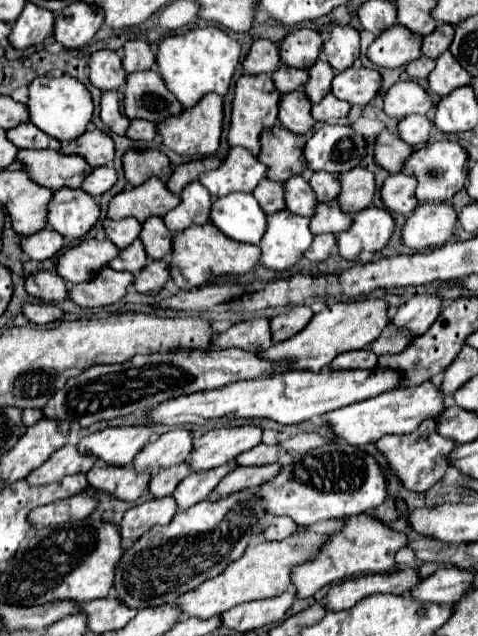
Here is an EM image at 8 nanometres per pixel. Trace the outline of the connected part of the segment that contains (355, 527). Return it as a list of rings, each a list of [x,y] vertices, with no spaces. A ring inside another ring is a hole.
[[[353,515],[343,519],[343,527],[333,531],[323,543],[323,547],[305,563],[299,563],[297,569],[291,571],[291,583],[295,587],[297,599],[307,599],[315,595],[321,587],[341,581],[353,575],[365,573],[385,573],[395,567],[395,553],[407,545],[407,537],[403,533],[395,533],[385,527],[381,521],[369,515]]]

